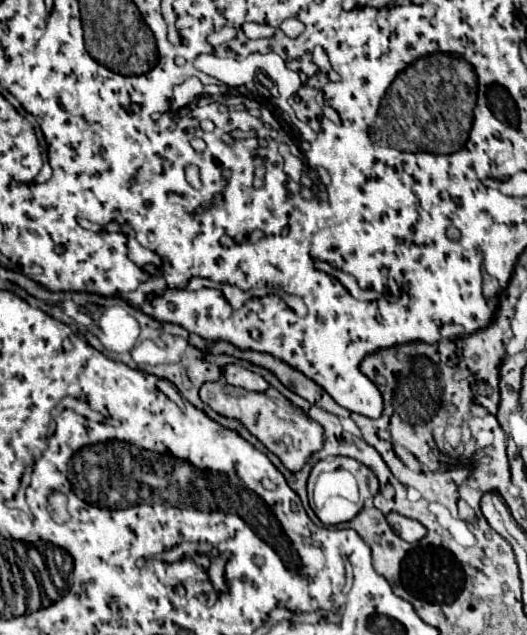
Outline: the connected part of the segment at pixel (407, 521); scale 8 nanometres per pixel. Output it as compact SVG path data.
M390 513L388 515L388 523L390 527L394 529L396 535L400 535L404 541L420 541L424 535L426 535L426 527L422 523L418 523L416 519L410 519L410 517L404 517L400 513Z

